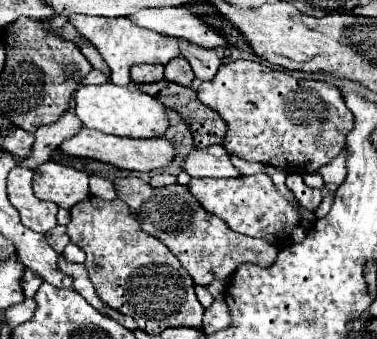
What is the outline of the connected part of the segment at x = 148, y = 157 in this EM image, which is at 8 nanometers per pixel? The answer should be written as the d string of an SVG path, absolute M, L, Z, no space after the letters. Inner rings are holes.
M83 128L77 136L69 138L67 142L61 144L59 148L65 154L71 156L83 156L83 158L93 158L93 160L101 160L101 162L109 162L117 168L123 170L135 170L135 172L151 172L151 170L163 170L165 166L171 164L171 160L175 158L177 150L175 146L165 140L165 138L151 138L151 140L133 140L133 138L119 138L119 136L107 136L99 130L89 130Z

